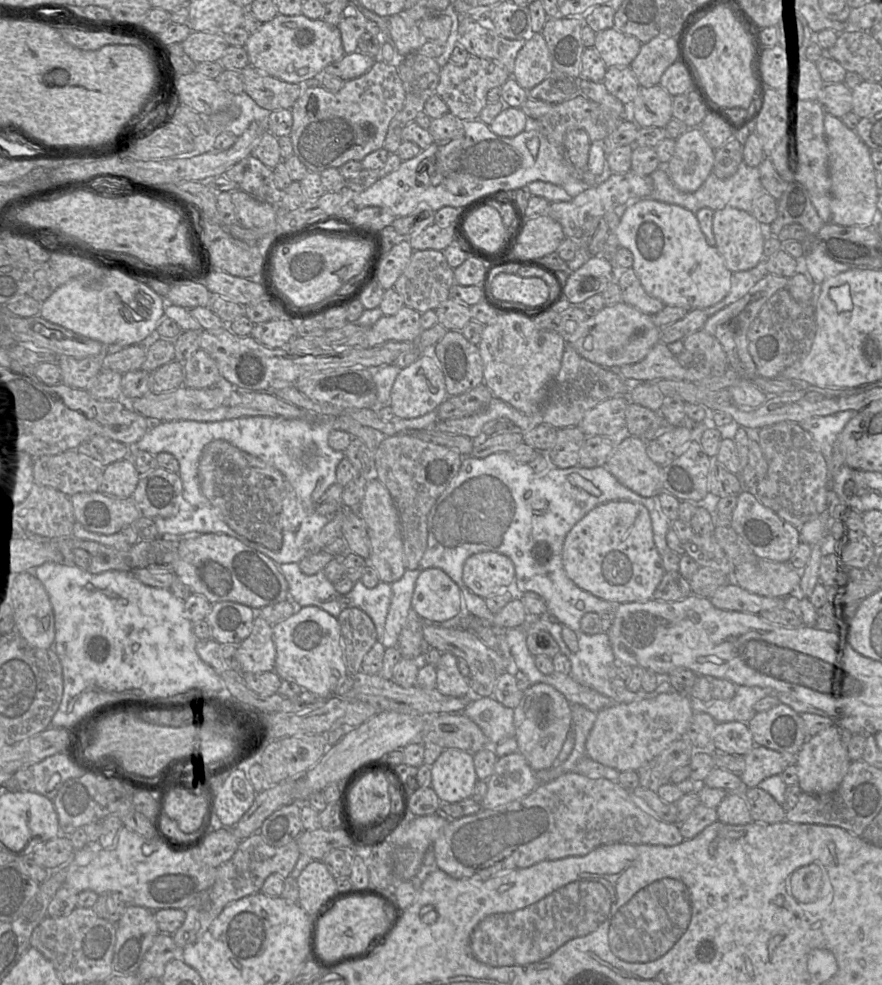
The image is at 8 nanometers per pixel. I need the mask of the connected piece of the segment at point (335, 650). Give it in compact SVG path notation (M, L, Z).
M316 606L296 607L296 612L273 627L273 640L276 647L274 671L281 679L293 680L305 691L321 699L335 695L335 690L347 677L344 662L344 643L337 618Z

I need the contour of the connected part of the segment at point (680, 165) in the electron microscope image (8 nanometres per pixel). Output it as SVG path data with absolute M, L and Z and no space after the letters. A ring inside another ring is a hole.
M690 128L675 140L671 159L662 166L677 189L692 193L712 173L714 152L700 128Z

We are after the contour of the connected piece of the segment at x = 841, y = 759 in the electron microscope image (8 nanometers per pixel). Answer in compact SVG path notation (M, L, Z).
M835 724L829 725L819 733L808 737L796 755L798 786L807 794L827 794L837 789L846 775L851 760L847 747L842 744L839 728Z

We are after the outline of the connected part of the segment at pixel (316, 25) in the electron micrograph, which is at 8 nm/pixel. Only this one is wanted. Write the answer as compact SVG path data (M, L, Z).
M277 14L250 34L244 47L249 64L260 72L303 86L319 86L319 81L314 78L328 65L340 60L346 54L338 26L331 26L323 19L309 19L303 14L295 16Z

